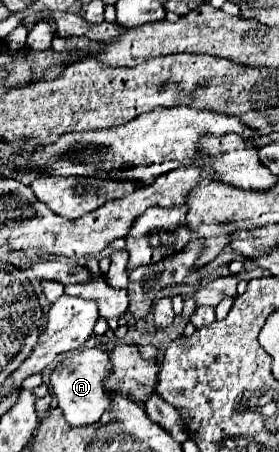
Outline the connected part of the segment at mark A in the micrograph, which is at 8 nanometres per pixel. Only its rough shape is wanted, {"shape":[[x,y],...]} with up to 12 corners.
{"shape":[[98,347],[66,355],[50,375],[68,425],[108,409],[110,369]]}

